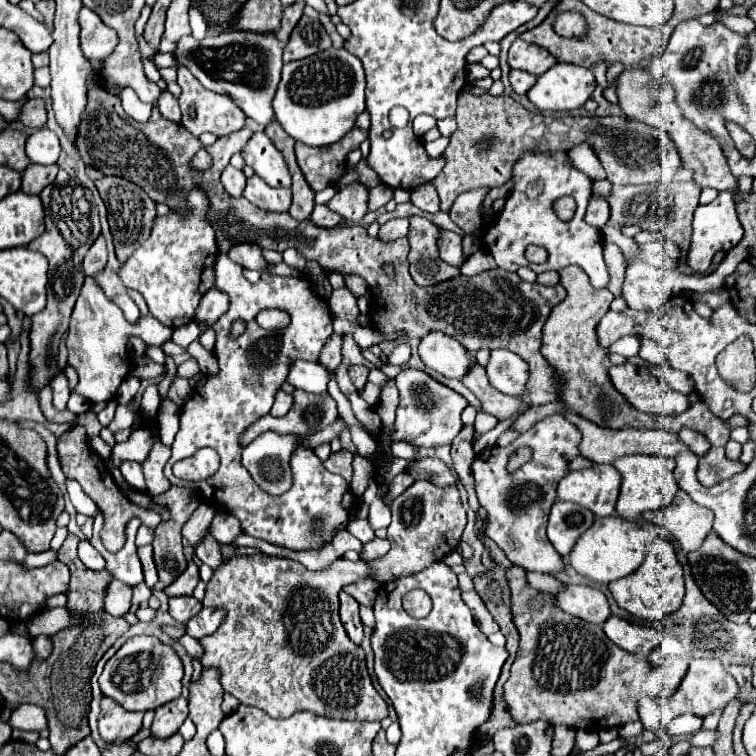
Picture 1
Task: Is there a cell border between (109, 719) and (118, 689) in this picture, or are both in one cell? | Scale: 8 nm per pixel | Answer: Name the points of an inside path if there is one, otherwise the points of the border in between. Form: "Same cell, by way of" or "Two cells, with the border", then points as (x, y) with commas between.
Two cells, with the border (104, 695), (113, 698), (120, 706), (123, 706), (130, 712), (145, 712)

